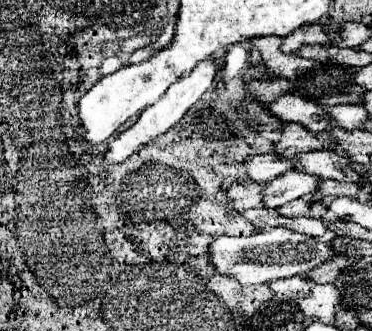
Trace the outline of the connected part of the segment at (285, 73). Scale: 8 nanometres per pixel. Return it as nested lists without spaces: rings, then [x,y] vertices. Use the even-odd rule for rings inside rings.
[[[255,37],[251,39],[253,47],[261,53],[261,61],[265,63],[267,71],[273,77],[283,77],[283,79],[295,79],[299,75],[305,75],[307,71],[313,69],[311,59],[301,59],[293,53],[283,53],[279,49],[283,39],[279,37]]]

